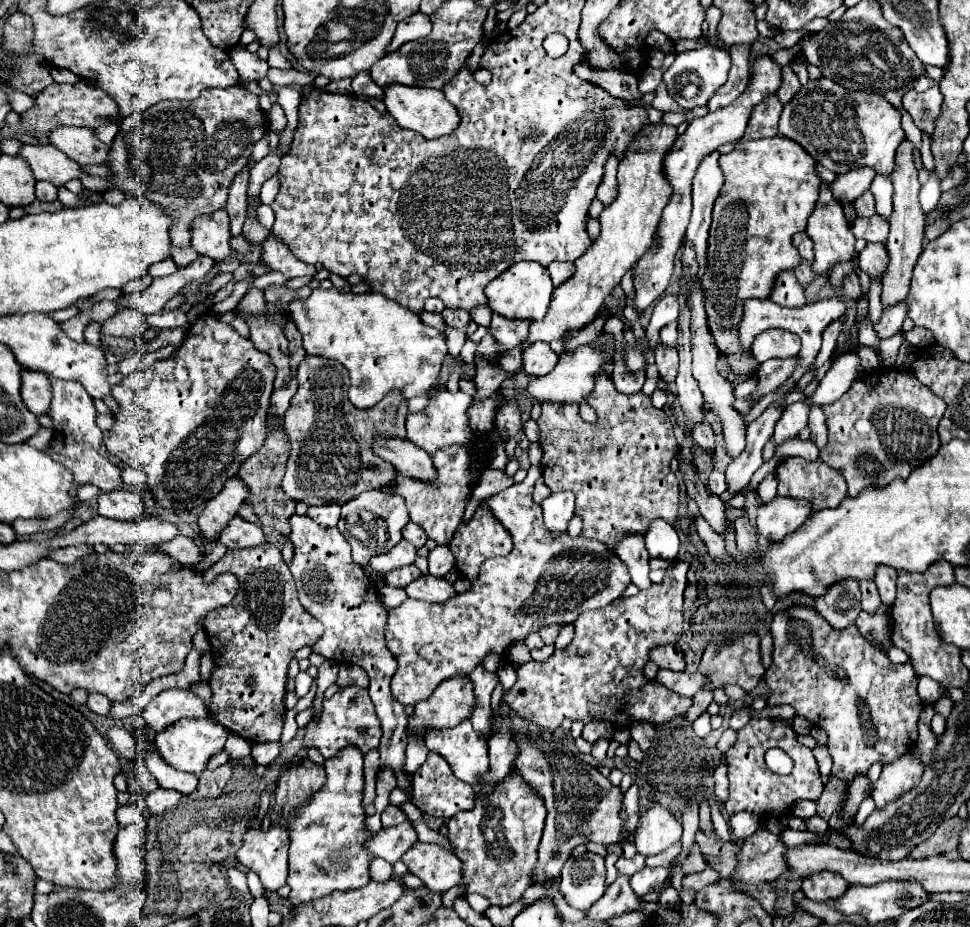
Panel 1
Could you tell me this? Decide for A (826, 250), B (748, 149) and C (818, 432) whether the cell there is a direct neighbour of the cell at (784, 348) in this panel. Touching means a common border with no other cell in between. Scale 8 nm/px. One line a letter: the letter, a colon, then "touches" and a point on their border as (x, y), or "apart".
A: apart
B: touches (754, 357)
C: apart

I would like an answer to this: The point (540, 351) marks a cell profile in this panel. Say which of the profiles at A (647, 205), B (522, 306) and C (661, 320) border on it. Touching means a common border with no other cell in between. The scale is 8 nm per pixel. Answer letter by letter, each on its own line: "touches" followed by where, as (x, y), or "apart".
A: touches (538, 341)
B: apart
C: apart

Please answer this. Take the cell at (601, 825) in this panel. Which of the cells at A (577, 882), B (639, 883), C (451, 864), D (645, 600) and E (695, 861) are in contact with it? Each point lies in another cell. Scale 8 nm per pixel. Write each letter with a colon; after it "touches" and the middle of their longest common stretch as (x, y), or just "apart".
A: touches (563, 866)
B: apart
C: apart
D: touches (531, 721)
E: apart

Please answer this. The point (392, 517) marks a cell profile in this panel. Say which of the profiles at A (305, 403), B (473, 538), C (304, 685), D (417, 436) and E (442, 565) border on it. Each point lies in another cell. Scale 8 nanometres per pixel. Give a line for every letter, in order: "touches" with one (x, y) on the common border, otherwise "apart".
A: touches (361, 493)
B: apart
C: apart
D: apart
E: apart

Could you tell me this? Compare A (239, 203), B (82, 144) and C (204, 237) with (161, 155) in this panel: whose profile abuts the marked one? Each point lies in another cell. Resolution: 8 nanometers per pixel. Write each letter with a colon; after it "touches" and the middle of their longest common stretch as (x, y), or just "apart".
A: touches (230, 187)
B: touches (109, 154)
C: touches (196, 217)

